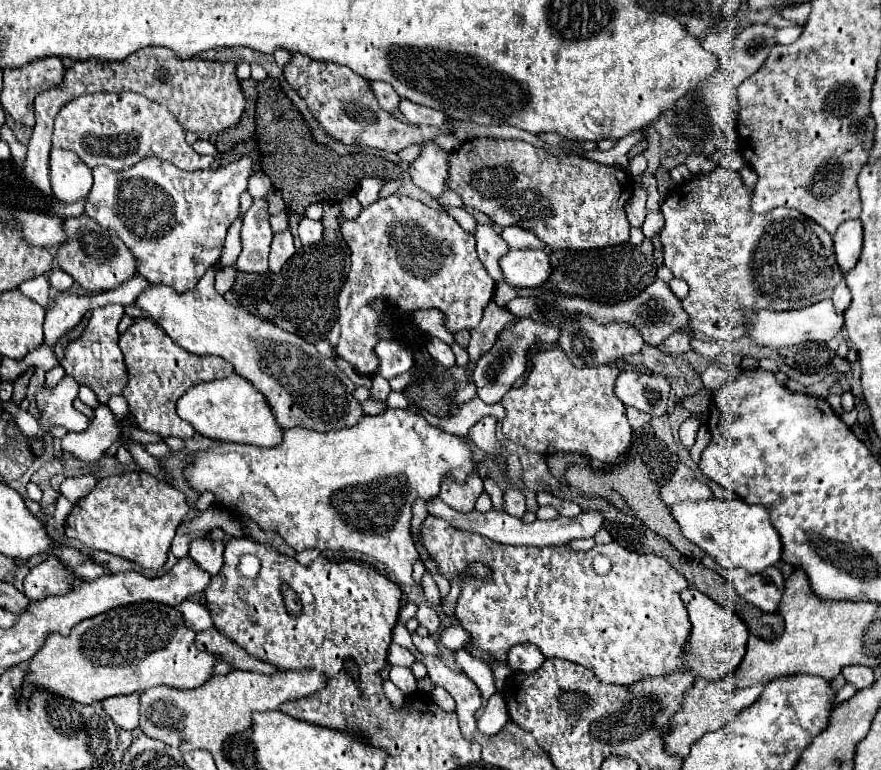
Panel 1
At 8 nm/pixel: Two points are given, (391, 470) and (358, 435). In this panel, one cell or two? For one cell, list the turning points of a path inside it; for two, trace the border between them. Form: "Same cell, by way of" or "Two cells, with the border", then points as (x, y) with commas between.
Same cell, by way of (389, 464)

